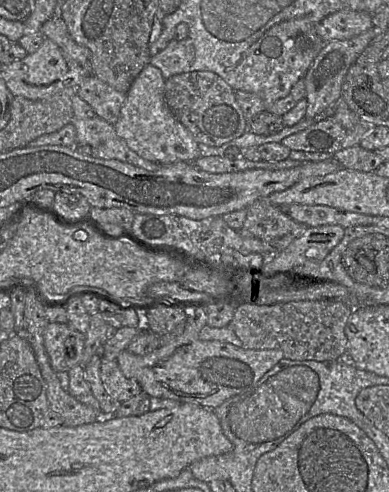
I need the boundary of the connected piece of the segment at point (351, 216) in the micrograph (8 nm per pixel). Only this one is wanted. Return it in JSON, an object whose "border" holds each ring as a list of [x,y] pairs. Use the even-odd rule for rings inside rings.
{"border":[[[293,204],[283,209],[295,222],[308,227],[340,225],[348,228],[373,224],[373,216],[325,205]]]}

